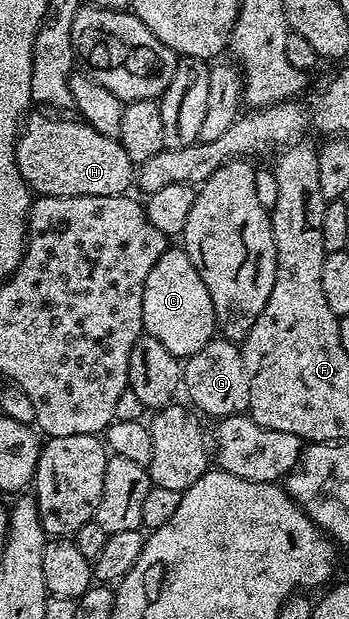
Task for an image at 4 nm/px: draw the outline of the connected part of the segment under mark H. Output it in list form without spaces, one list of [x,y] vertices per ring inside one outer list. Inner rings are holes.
[[[32,112],[24,122],[21,132],[18,134],[18,139],[16,143],[16,167],[19,168],[20,175],[23,176],[25,182],[28,183],[30,190],[36,196],[43,197],[78,197],[79,195],[91,195],[92,197],[115,197],[122,196],[126,194],[134,186],[136,180],[136,164],[129,159],[127,151],[122,147],[118,138],[107,137],[101,135],[99,131],[95,131],[93,127],[87,124],[85,121],[80,120],[75,117],[71,119],[63,119],[61,115],[55,115],[59,117],[49,117],[41,113]]]

